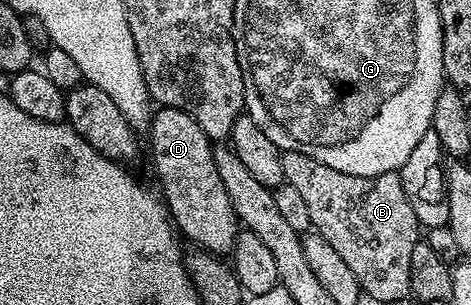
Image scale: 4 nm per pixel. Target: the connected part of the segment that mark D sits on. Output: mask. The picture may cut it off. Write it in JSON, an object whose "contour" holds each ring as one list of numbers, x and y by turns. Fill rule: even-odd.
{"contour":[[158,107,153,112,149,131,150,159,162,182,160,195,175,228,183,236,186,234,195,243,195,248,214,256,229,256,234,250,240,224,232,209,232,201,228,201,224,181,220,181,220,173,216,173,212,140,199,123,188,117,188,113,171,107]]}

